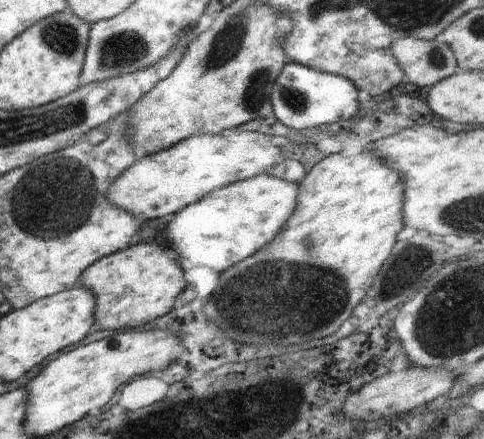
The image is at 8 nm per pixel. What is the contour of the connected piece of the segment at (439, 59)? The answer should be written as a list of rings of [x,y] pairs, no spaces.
[[[401,37],[391,46],[405,72],[405,80],[419,88],[430,88],[458,72],[457,60],[446,43]]]

